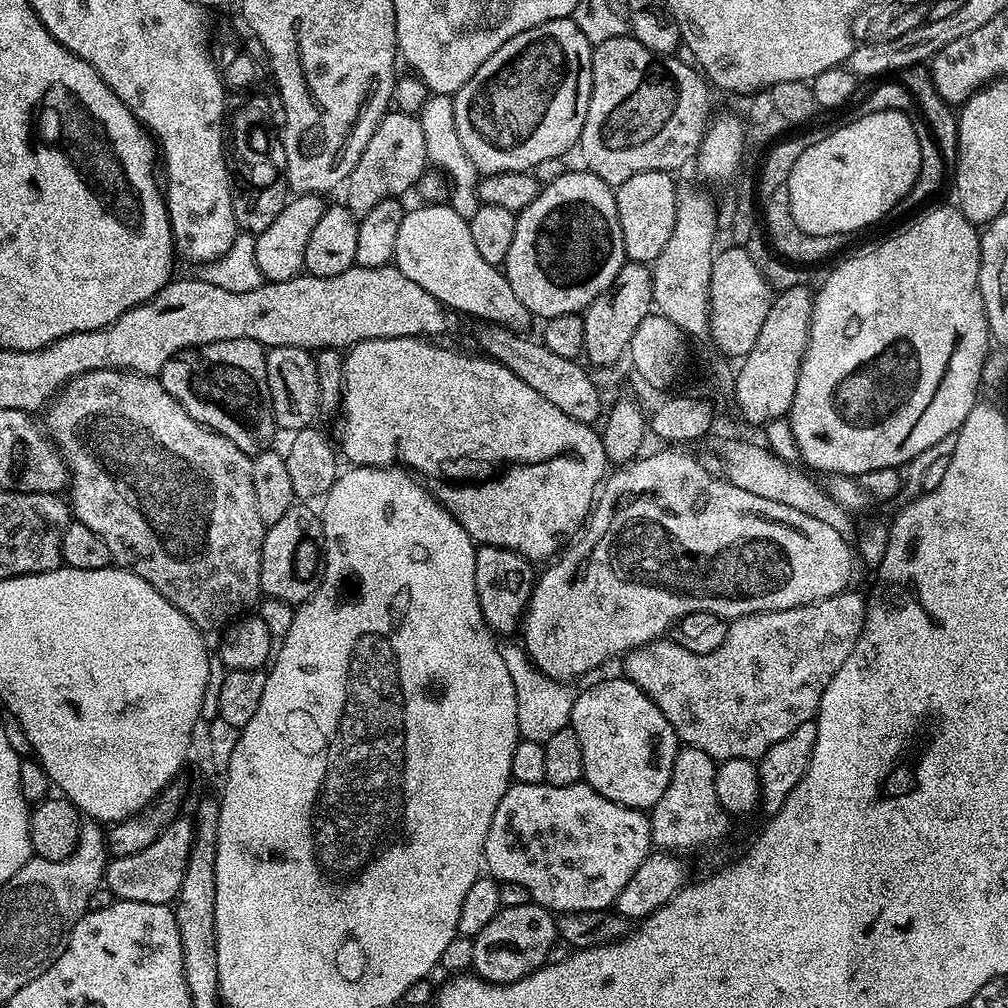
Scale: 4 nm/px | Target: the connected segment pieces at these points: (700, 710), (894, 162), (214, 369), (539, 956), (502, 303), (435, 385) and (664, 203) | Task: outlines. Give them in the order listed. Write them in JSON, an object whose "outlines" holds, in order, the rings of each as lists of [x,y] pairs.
{"outlines":[[[[845,590],[825,600],[799,604],[796,608],[790,610],[770,610],[769,612],[755,612],[754,614],[735,617],[729,623],[728,633],[722,642],[722,646],[718,646],[718,650],[710,650],[710,654],[690,654],[690,650],[678,646],[675,640],[671,638],[652,640],[640,648],[635,648],[633,652],[627,653],[623,657],[623,675],[630,682],[637,684],[655,702],[658,710],[662,710],[662,714],[666,714],[666,722],[670,722],[670,726],[674,726],[676,739],[681,745],[702,750],[706,754],[710,754],[713,760],[717,762],[733,760],[734,758],[753,762],[759,761],[770,746],[782,742],[782,738],[794,734],[794,730],[798,730],[798,726],[802,726],[802,722],[815,717],[822,702],[822,694],[826,690],[826,686],[830,686],[830,678],[834,678],[834,674],[838,674],[838,670],[842,670],[842,662],[846,662],[846,658],[850,658],[850,650],[856,649],[858,638],[864,634],[866,600],[863,595],[859,596],[858,593],[852,591]]],[[[882,110],[874,114],[866,114],[865,116],[857,115],[856,120],[852,120],[849,124],[844,124],[841,128],[836,128],[832,133],[824,134],[820,142],[810,146],[808,150],[803,151],[802,156],[798,158],[798,162],[794,164],[794,168],[790,172],[786,185],[786,199],[790,206],[790,214],[794,218],[794,222],[802,229],[806,230],[806,234],[818,234],[819,236],[843,236],[847,237],[848,232],[856,232],[859,228],[868,228],[871,224],[876,224],[900,199],[907,197],[911,193],[914,182],[920,173],[922,166],[922,154],[920,153],[921,144],[918,142],[918,134],[916,133],[916,124],[913,117],[906,112],[898,110]]],[[[234,338],[226,342],[210,342],[197,348],[188,348],[172,356],[170,362],[162,366],[158,379],[160,385],[184,407],[186,414],[194,418],[194,422],[222,434],[222,438],[230,438],[230,442],[234,442],[234,446],[238,446],[238,450],[242,450],[247,456],[257,456],[273,447],[272,439],[278,435],[278,429],[270,402],[264,345],[250,338]]],[[[523,903],[512,904],[509,908],[501,907],[496,910],[501,912],[494,913],[492,917],[489,915],[479,925],[480,933],[472,940],[474,946],[472,968],[481,980],[487,980],[490,984],[518,982],[549,963],[553,955],[552,947],[558,944],[556,919],[553,913],[540,904]]],[[[424,202],[421,208],[409,207],[402,218],[402,226],[398,229],[398,242],[394,242],[394,266],[406,274],[426,294],[434,294],[447,308],[455,310],[457,313],[469,312],[472,316],[477,316],[480,320],[486,320],[489,325],[500,325],[503,328],[513,330],[524,330],[528,323],[534,320],[531,312],[514,294],[510,286],[508,277],[497,265],[486,262],[478,255],[478,250],[474,250],[474,238],[470,235],[470,226],[461,215],[454,210],[448,202]]],[[[403,336],[363,340],[347,349],[344,356],[342,401],[344,425],[340,428],[340,444],[338,442],[343,459],[348,459],[349,465],[365,468],[386,468],[395,464],[403,466],[419,477],[424,487],[472,535],[477,545],[489,544],[495,548],[509,548],[510,551],[525,556],[529,562],[551,561],[561,551],[565,543],[564,536],[571,537],[581,531],[582,525],[587,521],[594,507],[594,497],[605,479],[604,468],[609,467],[609,462],[600,441],[600,432],[591,424],[583,424],[582,421],[568,417],[557,406],[538,394],[533,387],[522,382],[517,374],[512,373],[496,360],[491,360],[484,354],[467,356],[466,353],[455,352],[452,348],[439,348],[436,344],[439,343],[414,336]]],[[[643,172],[642,174],[634,174],[633,177],[626,178],[626,182],[615,186],[614,191],[616,194],[616,205],[618,206],[618,222],[622,226],[622,242],[624,243],[624,254],[629,261],[632,262],[653,262],[659,257],[663,247],[666,246],[666,242],[670,239],[671,231],[674,230],[675,224],[675,210],[676,210],[676,194],[678,189],[677,182],[672,181],[674,179],[671,172]]]]}

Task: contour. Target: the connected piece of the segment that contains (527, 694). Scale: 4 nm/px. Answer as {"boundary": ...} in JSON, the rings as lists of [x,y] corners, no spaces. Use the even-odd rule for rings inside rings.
{"boundary":[[[501,641],[497,648],[509,671],[517,699],[517,717],[519,737],[523,740],[544,743],[553,737],[558,730],[571,723],[575,691],[563,681],[550,679],[533,667],[527,653],[521,645]]]}

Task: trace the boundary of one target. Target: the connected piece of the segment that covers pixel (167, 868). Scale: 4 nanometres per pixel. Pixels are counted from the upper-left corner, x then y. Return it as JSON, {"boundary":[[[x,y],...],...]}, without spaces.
{"boundary":[[[177,818],[164,825],[164,831],[146,850],[130,854],[126,858],[109,859],[104,872],[103,887],[108,888],[115,899],[130,902],[150,902],[171,905],[177,899],[182,878],[195,838],[195,823],[191,819]]]}

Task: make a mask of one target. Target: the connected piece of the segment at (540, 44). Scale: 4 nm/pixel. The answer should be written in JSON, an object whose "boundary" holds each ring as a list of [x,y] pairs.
{"boundary":[[[572,19],[551,20],[550,22],[542,22],[542,26],[534,26],[522,34],[510,38],[510,42],[498,46],[498,50],[494,50],[494,54],[490,54],[490,58],[486,58],[486,62],[482,62],[482,66],[478,66],[474,78],[470,78],[470,82],[466,82],[466,86],[462,86],[452,96],[454,121],[458,130],[459,141],[462,142],[462,150],[465,151],[466,158],[476,167],[477,173],[489,176],[503,172],[531,172],[532,168],[545,161],[546,158],[567,157],[567,152],[571,148],[573,151],[579,145],[582,126],[586,122],[586,110],[590,106],[590,94],[592,93],[593,47],[594,45],[586,38],[586,34],[582,34],[582,30],[578,30],[578,26]]]}

